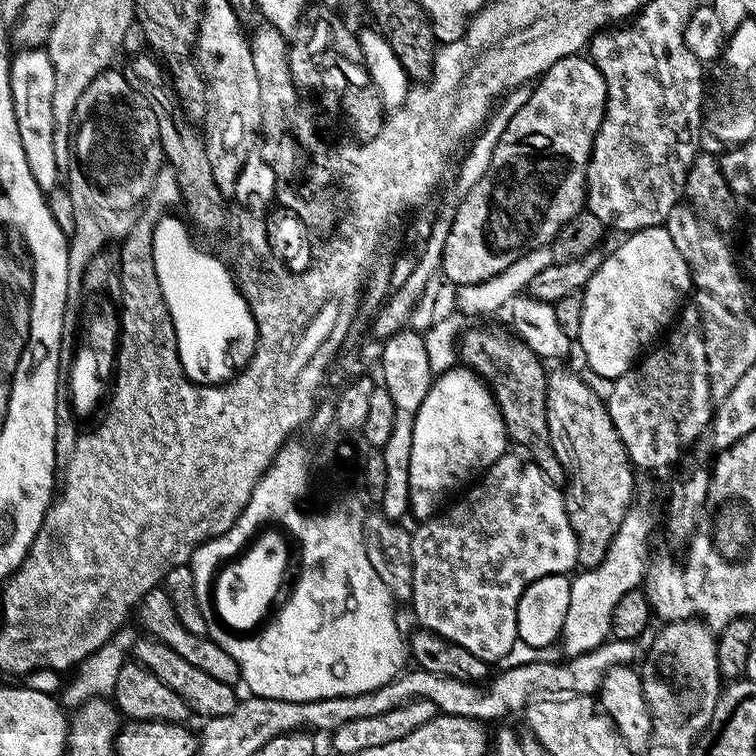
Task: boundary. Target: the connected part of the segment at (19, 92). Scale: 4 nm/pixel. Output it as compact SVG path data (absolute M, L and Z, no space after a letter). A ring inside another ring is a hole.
M25 48L11 57L8 65L14 118L18 118L18 138L26 153L26 166L34 174L34 182L45 190L57 187L62 169L54 158L54 66L44 48Z

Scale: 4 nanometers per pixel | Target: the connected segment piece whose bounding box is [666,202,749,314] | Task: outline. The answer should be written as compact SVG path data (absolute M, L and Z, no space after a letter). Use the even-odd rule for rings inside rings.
M687 203L677 204L674 210L670 210L666 227L670 238L674 241L674 247L682 258L686 258L686 266L692 275L693 285L699 291L710 294L726 306L731 312L747 313L748 292L744 289L744 280L736 269L736 260L732 257L732 248L727 244L725 233L720 232L715 226L709 224L695 208Z

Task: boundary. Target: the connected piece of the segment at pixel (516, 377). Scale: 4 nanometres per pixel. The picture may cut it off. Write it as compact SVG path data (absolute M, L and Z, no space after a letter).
M469 327L459 338L458 356L492 389L492 396L500 408L509 441L513 445L528 444L529 450L532 451L529 452L531 459L536 461L537 466L546 474L546 478L550 478L558 485L563 485L566 473L560 461L557 445L550 442L550 426L546 422L546 390L548 389L549 369L546 367L545 361L536 356L534 350L530 350L530 346L521 342L519 336L508 330L499 332L496 328L471 329Z

